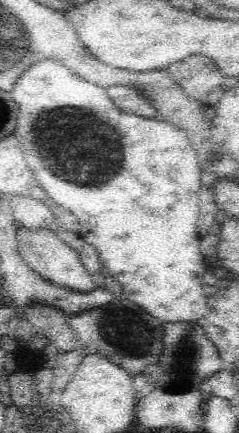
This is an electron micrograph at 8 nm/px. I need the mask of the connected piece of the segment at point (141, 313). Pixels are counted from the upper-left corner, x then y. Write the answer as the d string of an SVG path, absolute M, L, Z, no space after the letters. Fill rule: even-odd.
M128 299L120 300L119 303L110 301L102 307L68 315L66 320L76 335L79 346L86 348L89 354L99 354L116 363L139 383L156 374L158 358L162 352L164 324L147 314L141 306ZM144 320L146 320L146 332L144 332Z

